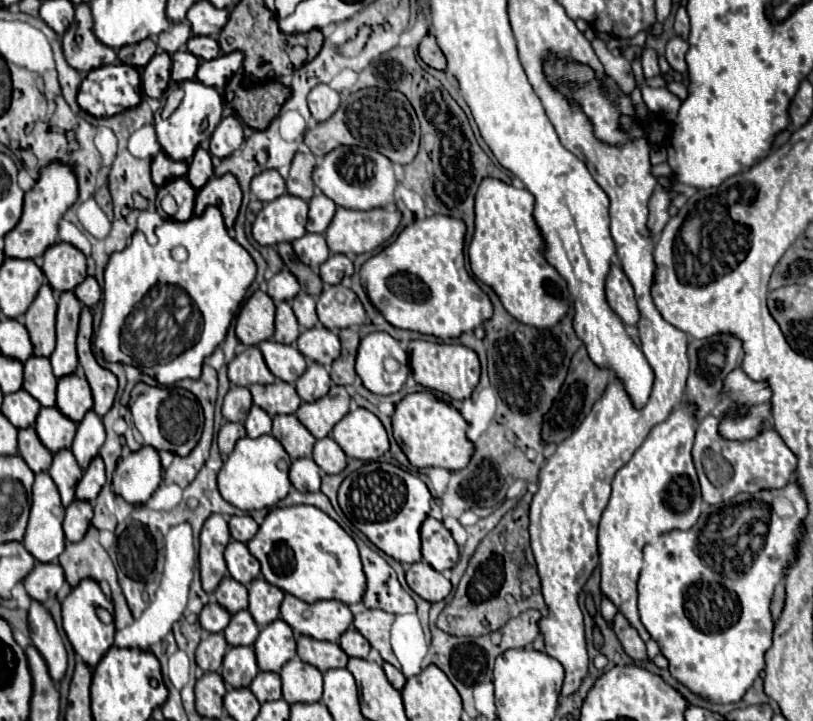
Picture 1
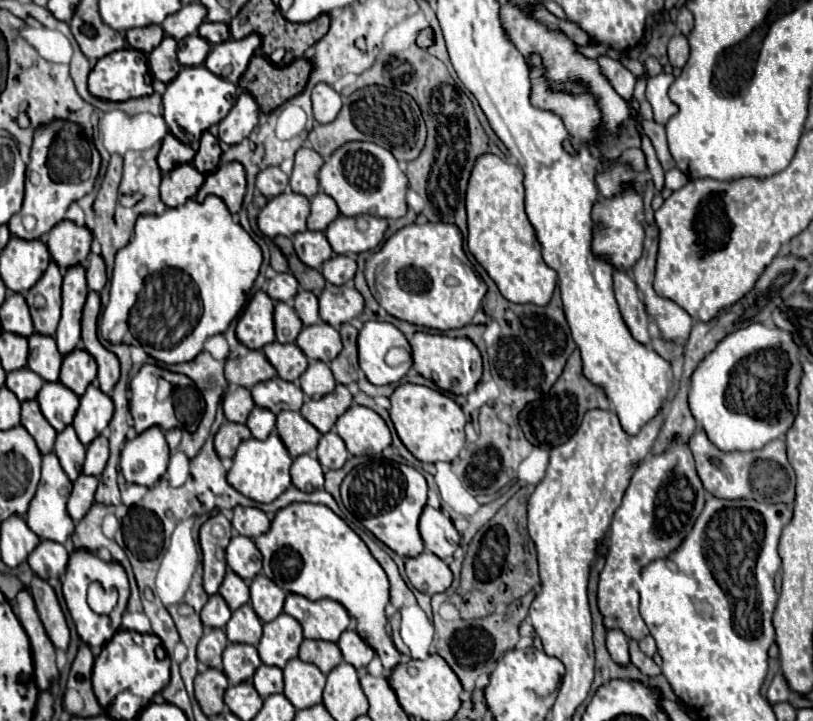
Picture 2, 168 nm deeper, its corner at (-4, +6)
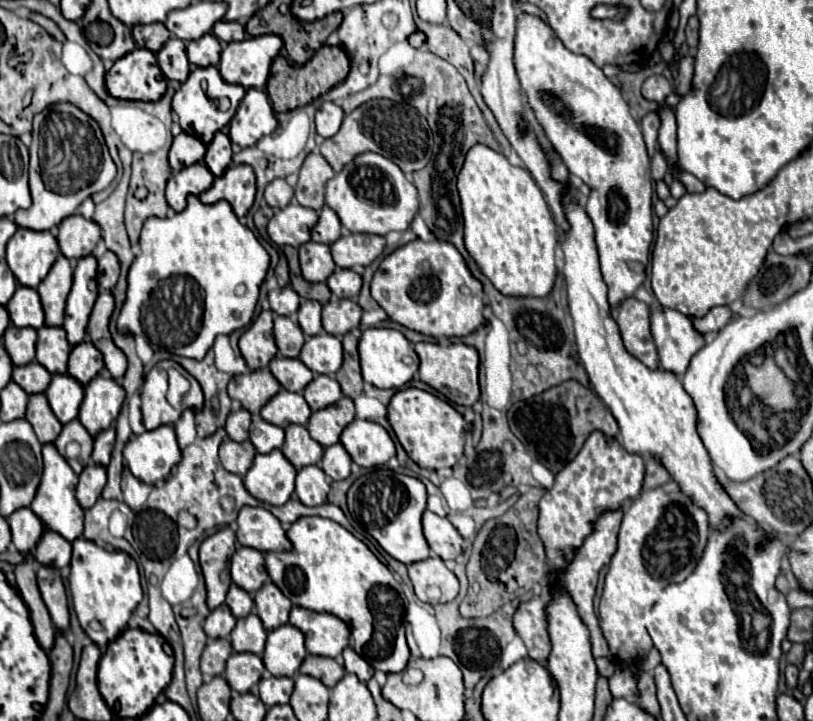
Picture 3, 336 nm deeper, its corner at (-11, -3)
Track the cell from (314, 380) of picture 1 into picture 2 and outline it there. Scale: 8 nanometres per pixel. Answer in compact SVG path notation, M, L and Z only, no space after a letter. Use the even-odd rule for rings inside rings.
M310 361L308 369L300 375L300 387L308 397L318 399L332 393L336 381L332 377L330 367L324 361Z

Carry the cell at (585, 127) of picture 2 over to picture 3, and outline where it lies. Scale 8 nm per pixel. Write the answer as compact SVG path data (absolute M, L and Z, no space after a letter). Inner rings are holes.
M529 12L517 14L515 70L527 106L533 110L545 138L567 166L569 174L591 186L585 212L593 222L601 274L609 286L607 300L611 312L615 312L617 306L631 298L643 284L653 240L651 170L641 128L631 116L629 102L603 70L587 56L565 48L553 28ZM549 96L555 96L559 104L549 106ZM561 108L569 114L563 116ZM585 128L601 130L607 134L609 142L597 142Z

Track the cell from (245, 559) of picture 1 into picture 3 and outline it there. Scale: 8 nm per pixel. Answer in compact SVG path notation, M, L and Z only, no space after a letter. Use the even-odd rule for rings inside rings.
M239 548L231 558L231 578L239 588L247 592L259 590L269 578L263 554L253 548Z

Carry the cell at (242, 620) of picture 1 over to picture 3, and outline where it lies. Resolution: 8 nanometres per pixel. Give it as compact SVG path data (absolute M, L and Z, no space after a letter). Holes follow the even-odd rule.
M249 614L237 620L237 626L231 632L231 646L235 652L253 652L257 656L263 654L267 640L267 630L257 614Z

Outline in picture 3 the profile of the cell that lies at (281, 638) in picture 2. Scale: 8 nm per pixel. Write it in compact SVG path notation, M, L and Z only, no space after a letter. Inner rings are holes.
M291 624L271 630L267 636L263 664L273 676L293 676L307 656L303 634Z

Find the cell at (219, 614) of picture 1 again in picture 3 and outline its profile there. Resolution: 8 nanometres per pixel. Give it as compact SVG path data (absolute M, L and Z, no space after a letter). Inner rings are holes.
M221 604L217 610L211 610L203 628L209 638L227 638L231 634L231 630L235 628L235 618L233 618L229 606Z

